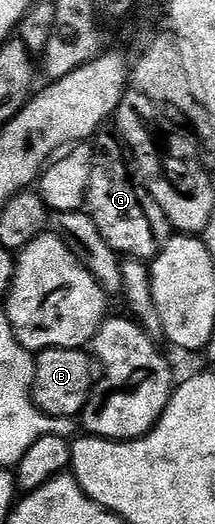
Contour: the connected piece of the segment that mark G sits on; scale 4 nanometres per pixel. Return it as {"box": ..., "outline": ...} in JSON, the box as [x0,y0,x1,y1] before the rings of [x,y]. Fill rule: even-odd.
{"box":[86,128,174,260],"outline":[[[108,128],[96,131],[92,148],[92,171],[88,185],[86,213],[98,224],[102,240],[124,258],[151,260],[157,258],[162,248],[173,237],[174,231],[168,225],[162,208],[150,196],[140,181],[140,175],[120,135]]]}

